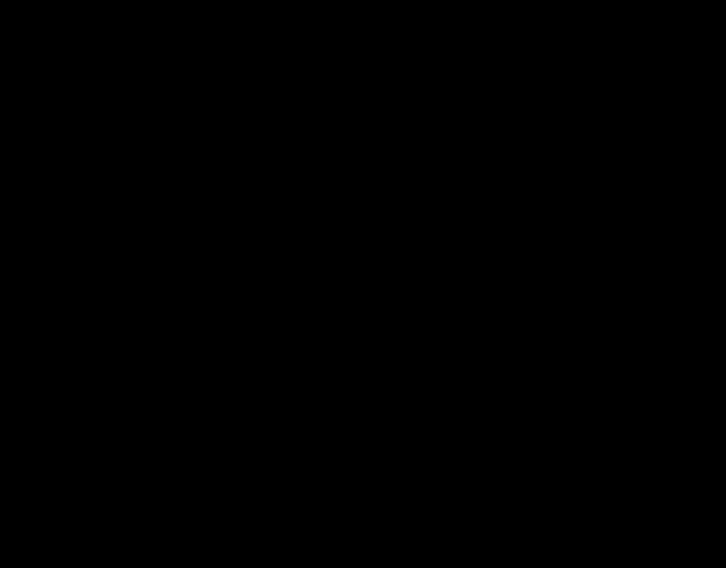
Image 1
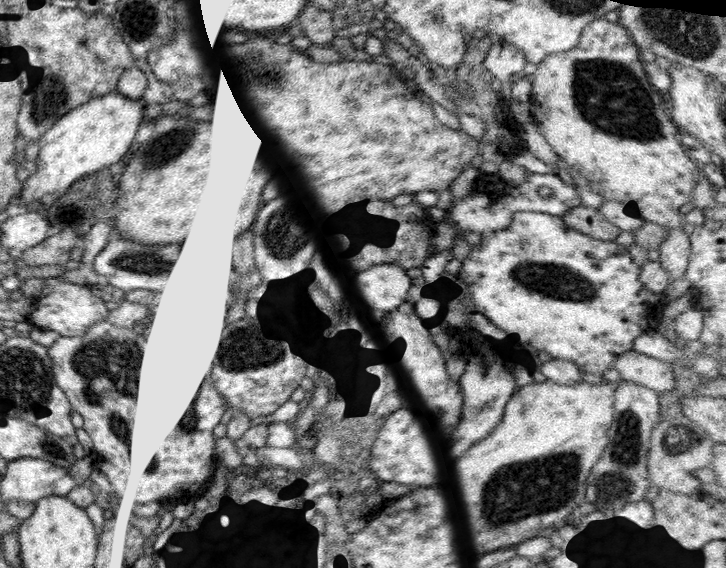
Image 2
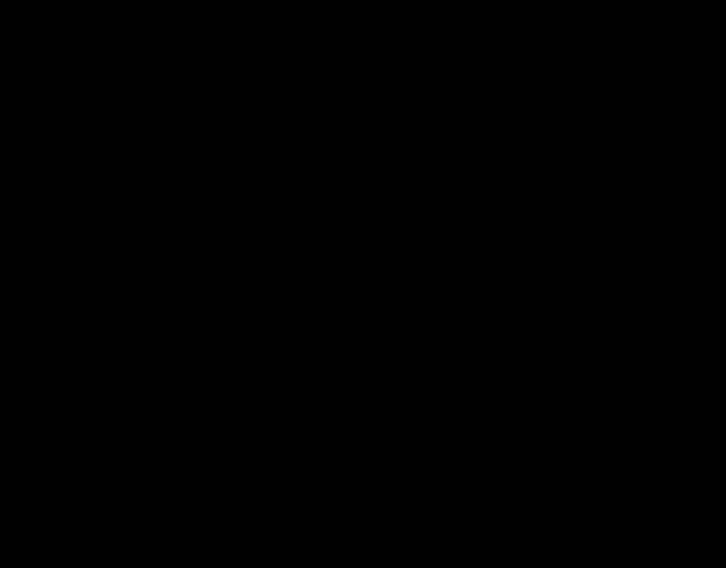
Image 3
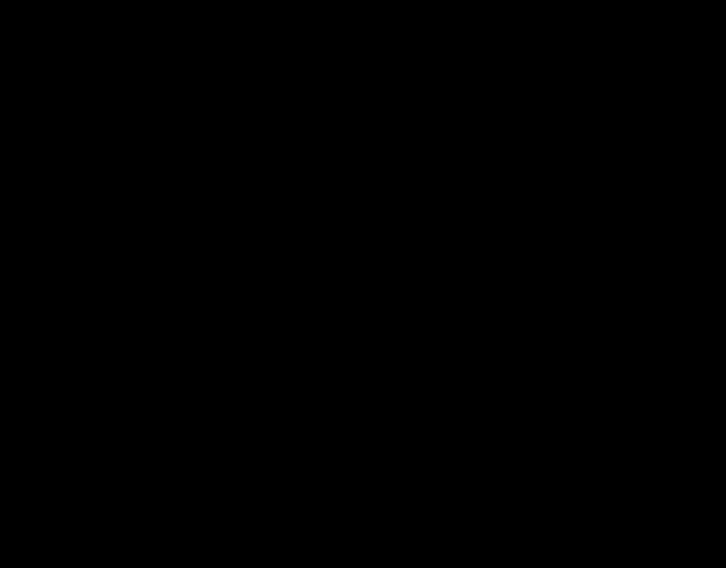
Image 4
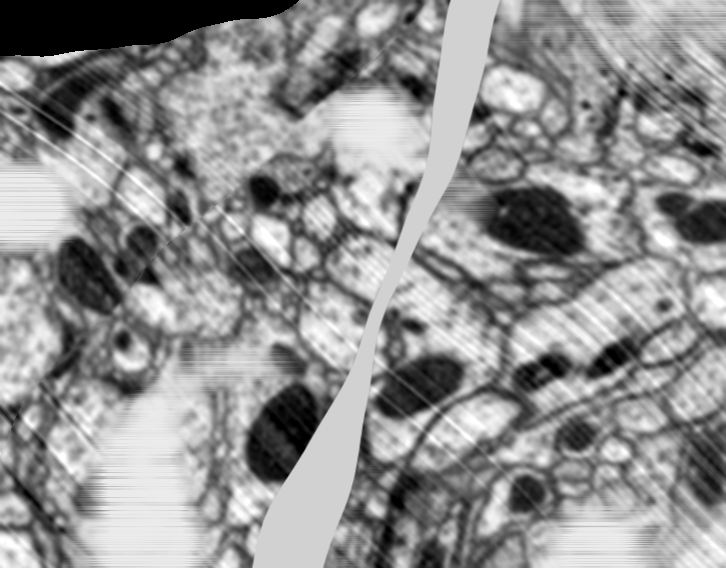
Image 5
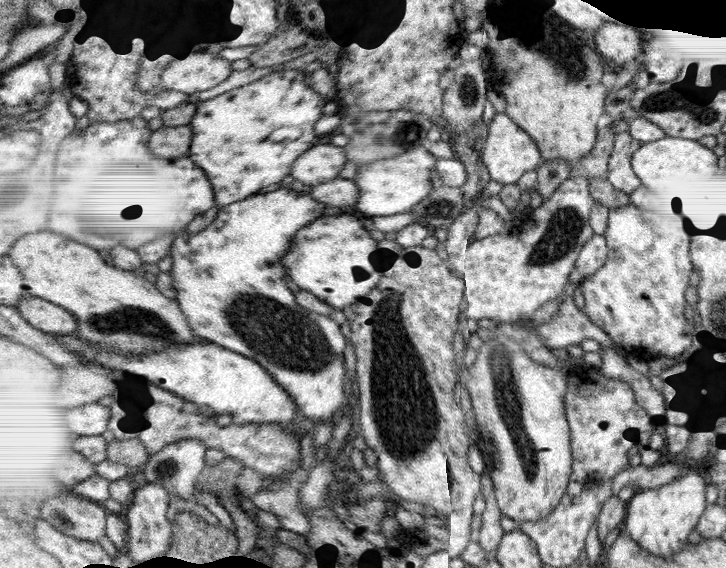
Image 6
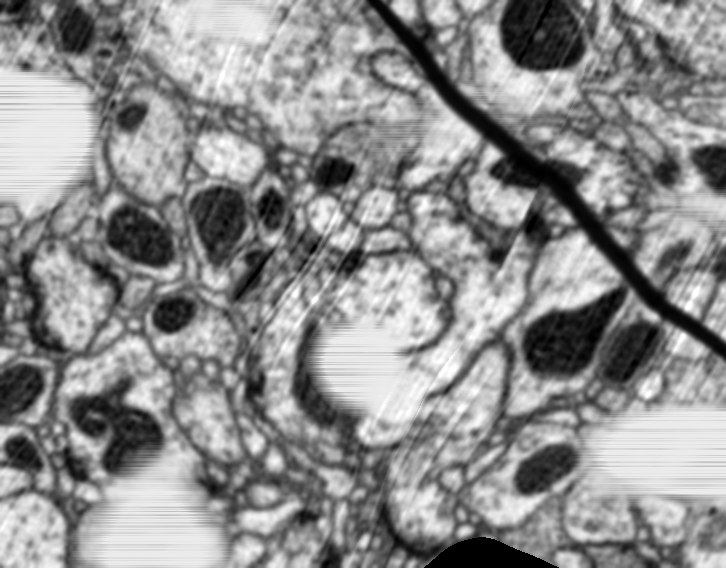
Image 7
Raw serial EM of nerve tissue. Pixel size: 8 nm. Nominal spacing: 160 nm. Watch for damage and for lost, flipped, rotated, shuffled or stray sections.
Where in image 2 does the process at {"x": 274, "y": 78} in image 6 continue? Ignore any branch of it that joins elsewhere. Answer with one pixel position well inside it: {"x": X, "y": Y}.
{"x": 487, "y": 210}

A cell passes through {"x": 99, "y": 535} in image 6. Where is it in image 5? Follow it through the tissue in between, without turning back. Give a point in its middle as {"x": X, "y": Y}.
{"x": 653, "y": 472}

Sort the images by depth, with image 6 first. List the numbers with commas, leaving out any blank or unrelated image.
6, 5, 7, 2

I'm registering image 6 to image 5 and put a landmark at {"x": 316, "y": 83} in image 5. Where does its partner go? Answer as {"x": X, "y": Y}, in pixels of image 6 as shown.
{"x": 316, "y": 27}

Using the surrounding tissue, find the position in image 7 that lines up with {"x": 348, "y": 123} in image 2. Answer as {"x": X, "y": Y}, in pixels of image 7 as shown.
{"x": 312, "y": 44}

